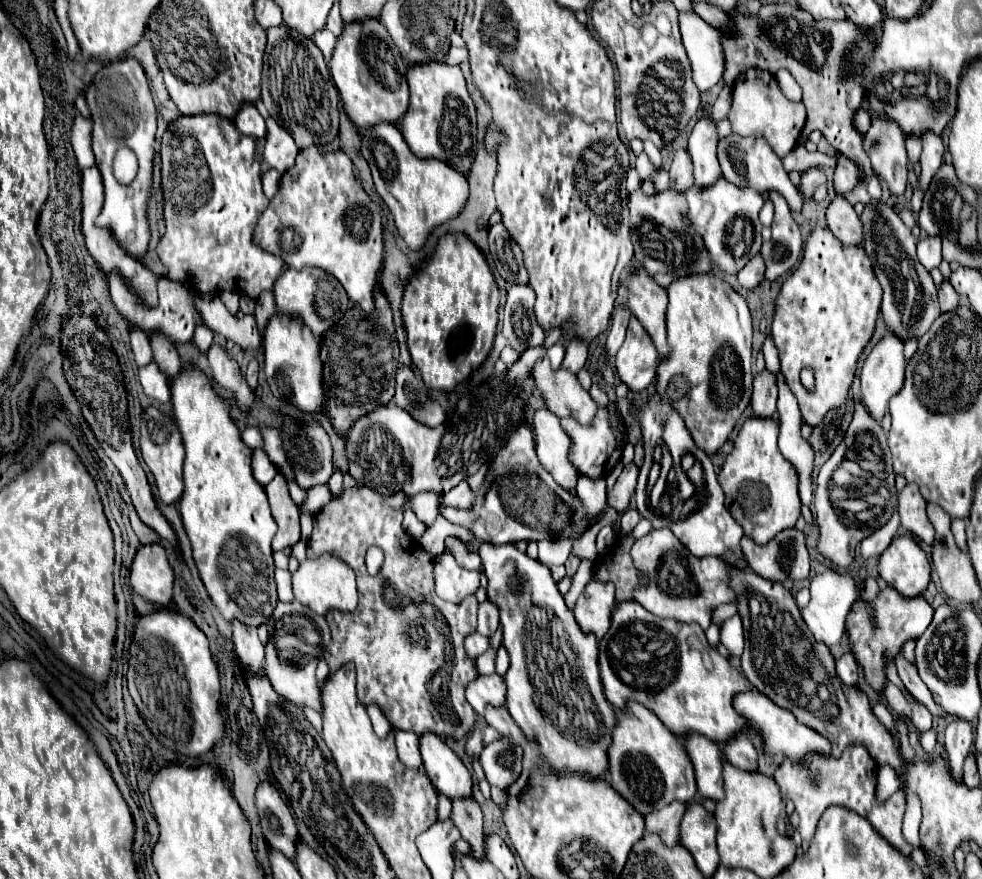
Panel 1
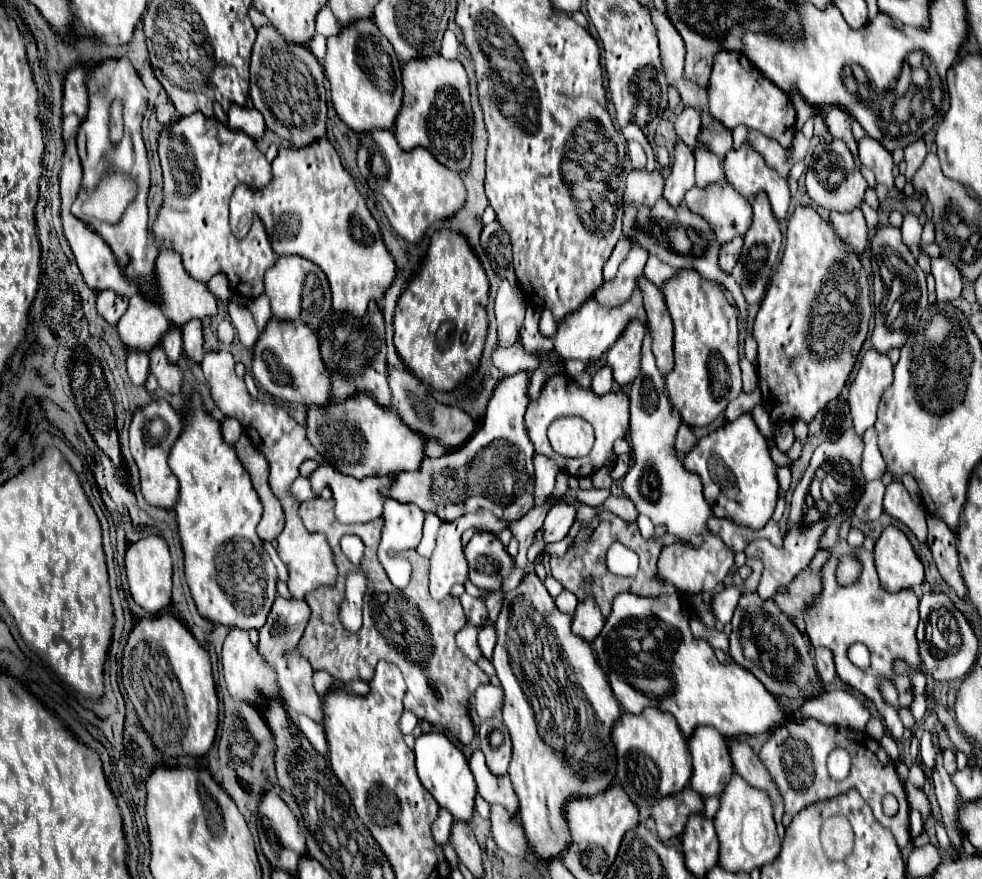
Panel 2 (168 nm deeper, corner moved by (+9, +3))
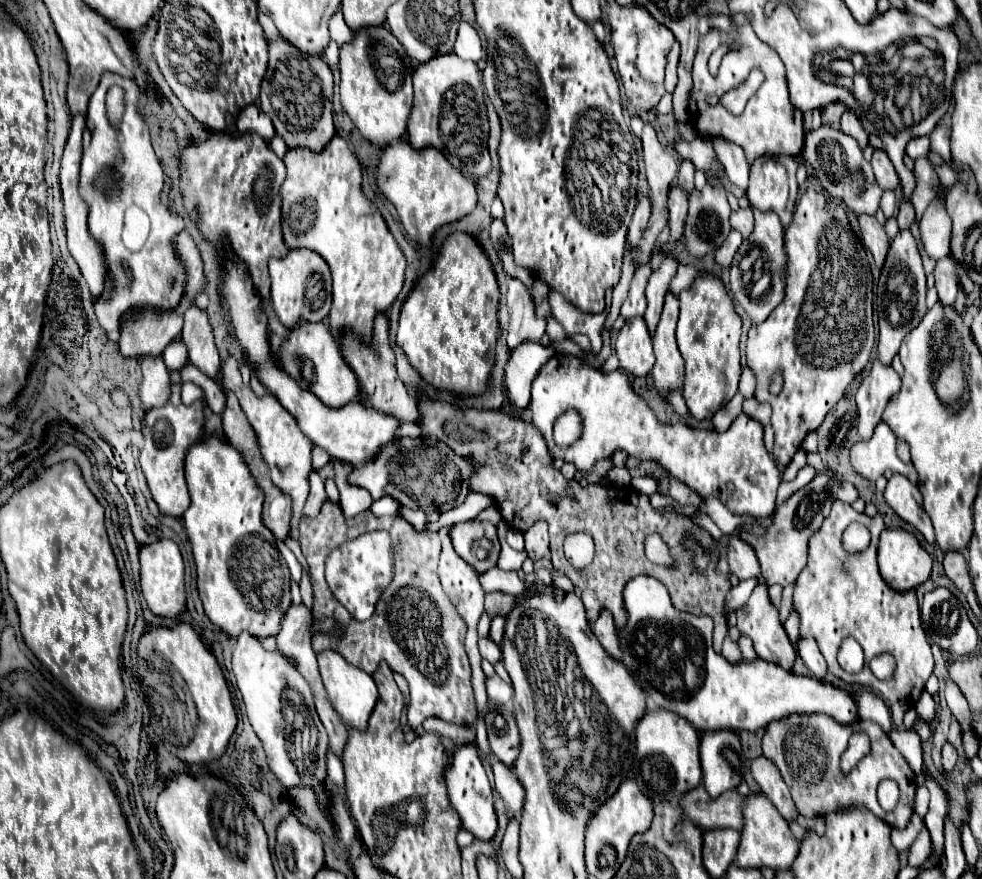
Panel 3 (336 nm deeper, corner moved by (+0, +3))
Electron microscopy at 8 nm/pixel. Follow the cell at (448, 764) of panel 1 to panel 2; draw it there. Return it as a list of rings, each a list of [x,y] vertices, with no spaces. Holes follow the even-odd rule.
[[[422,733],[414,741],[414,753],[420,783],[432,793],[432,797],[438,801],[442,809],[452,813],[456,821],[468,823],[474,813],[476,781],[462,751],[444,733]]]

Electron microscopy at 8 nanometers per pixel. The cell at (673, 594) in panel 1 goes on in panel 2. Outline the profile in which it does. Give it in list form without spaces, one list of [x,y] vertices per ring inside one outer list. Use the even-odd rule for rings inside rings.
[[[708,531],[708,539],[704,539],[700,547],[692,547],[692,543],[666,545],[658,559],[658,575],[664,581],[676,585],[680,593],[688,593],[688,591],[700,593],[700,591],[712,591],[716,585],[722,585],[732,563],[734,563],[732,551],[724,547],[724,541],[716,533]]]

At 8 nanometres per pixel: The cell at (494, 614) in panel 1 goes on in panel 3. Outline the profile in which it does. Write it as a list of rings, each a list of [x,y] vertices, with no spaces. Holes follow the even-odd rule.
[[[487,593],[485,595],[485,611],[491,617],[499,617],[499,615],[507,617],[515,603],[517,603],[517,597],[509,593]]]

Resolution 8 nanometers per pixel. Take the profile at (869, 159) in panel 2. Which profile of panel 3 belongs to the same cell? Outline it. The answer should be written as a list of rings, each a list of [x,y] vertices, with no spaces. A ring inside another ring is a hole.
[[[877,149],[873,153],[871,165],[873,165],[873,173],[875,173],[875,179],[881,189],[895,189],[899,185],[899,175],[897,175],[891,159],[885,155],[885,151]]]

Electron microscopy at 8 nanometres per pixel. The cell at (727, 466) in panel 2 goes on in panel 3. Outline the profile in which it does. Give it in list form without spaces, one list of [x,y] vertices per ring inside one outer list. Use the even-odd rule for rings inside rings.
[[[555,355],[545,363],[545,367],[539,371],[537,379],[533,381],[531,389],[531,421],[541,431],[541,435],[547,441],[549,453],[553,459],[571,461],[575,463],[577,471],[587,473],[595,467],[599,459],[611,459],[617,449],[627,451],[631,457],[639,459],[655,459],[659,461],[671,475],[675,475],[679,481],[683,481],[687,487],[691,487],[701,497],[717,497],[721,503],[735,515],[751,515],[751,517],[771,517],[775,511],[777,501],[777,489],[781,483],[781,473],[775,465],[775,461],[769,457],[765,443],[763,443],[763,425],[749,415],[739,415],[733,425],[725,433],[717,431],[701,431],[691,429],[687,425],[661,425],[657,423],[653,411],[649,405],[633,391],[631,381],[623,371],[613,373],[601,373],[599,369],[593,369],[589,365],[579,365],[577,357],[573,355]],[[567,409],[577,409],[583,417],[583,437],[569,449],[559,449],[553,441],[553,423],[559,415],[563,415]]]

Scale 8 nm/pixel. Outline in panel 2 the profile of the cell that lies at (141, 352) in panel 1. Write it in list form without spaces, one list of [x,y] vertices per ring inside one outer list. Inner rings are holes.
[[[130,351],[128,353],[128,375],[134,385],[144,385],[150,375],[150,361],[148,353],[144,351]]]

